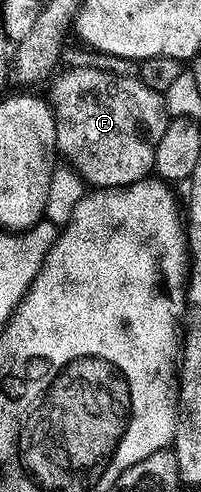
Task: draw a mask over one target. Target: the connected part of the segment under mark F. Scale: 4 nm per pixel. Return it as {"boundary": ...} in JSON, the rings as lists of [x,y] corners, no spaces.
{"boundary":[[[70,67],[61,71],[53,76],[54,84],[48,94],[50,110],[54,113],[52,143],[57,154],[59,151],[66,158],[63,160],[74,168],[83,184],[94,189],[127,187],[147,178],[154,168],[157,142],[168,124],[163,96],[148,89],[137,77],[113,75],[98,67]]]}

